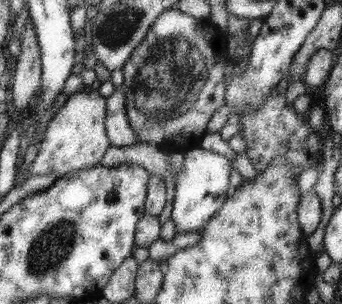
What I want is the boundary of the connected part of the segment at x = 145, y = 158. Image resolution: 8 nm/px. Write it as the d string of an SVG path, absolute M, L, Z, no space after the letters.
M147 142L128 146L111 145L99 165L105 167L140 165L150 173L151 177L153 175L160 177L165 182L167 192L167 205L158 216L160 226L169 221L173 211L176 178L170 170L168 155L161 148Z

